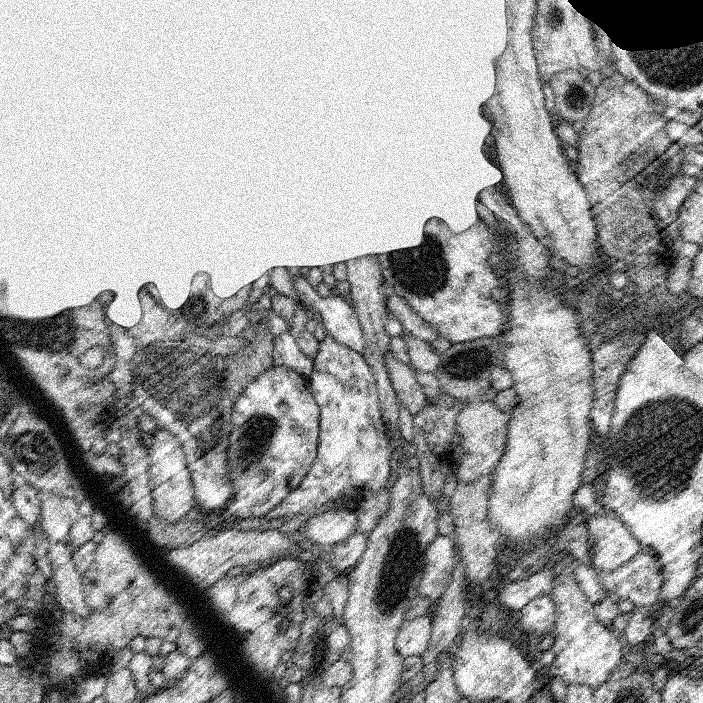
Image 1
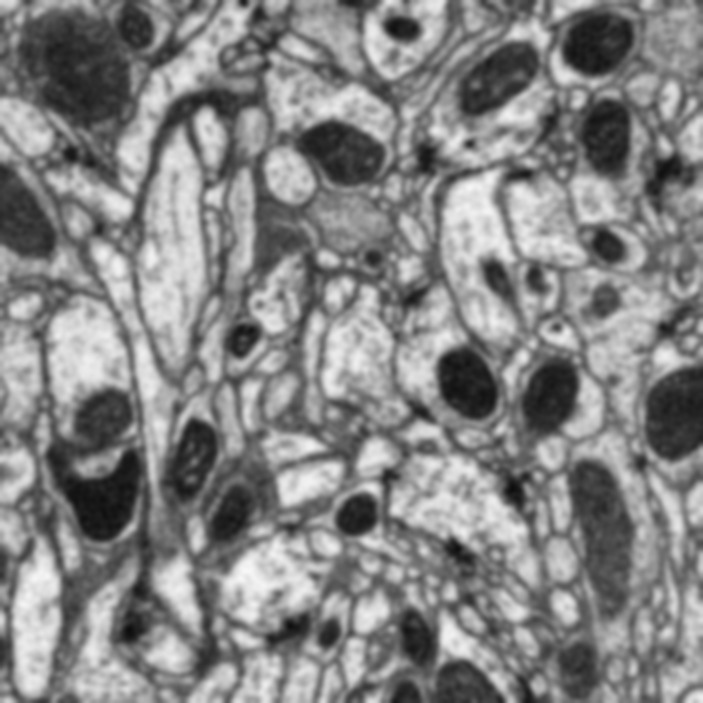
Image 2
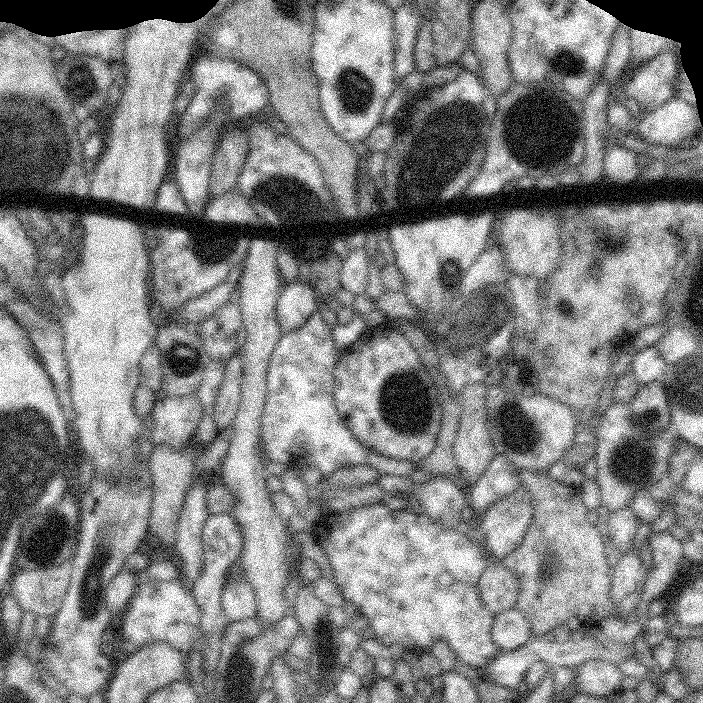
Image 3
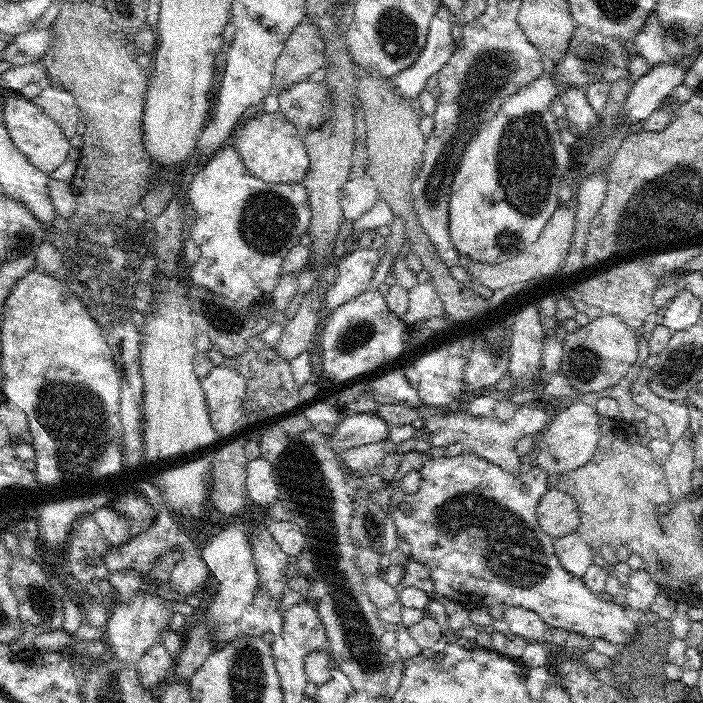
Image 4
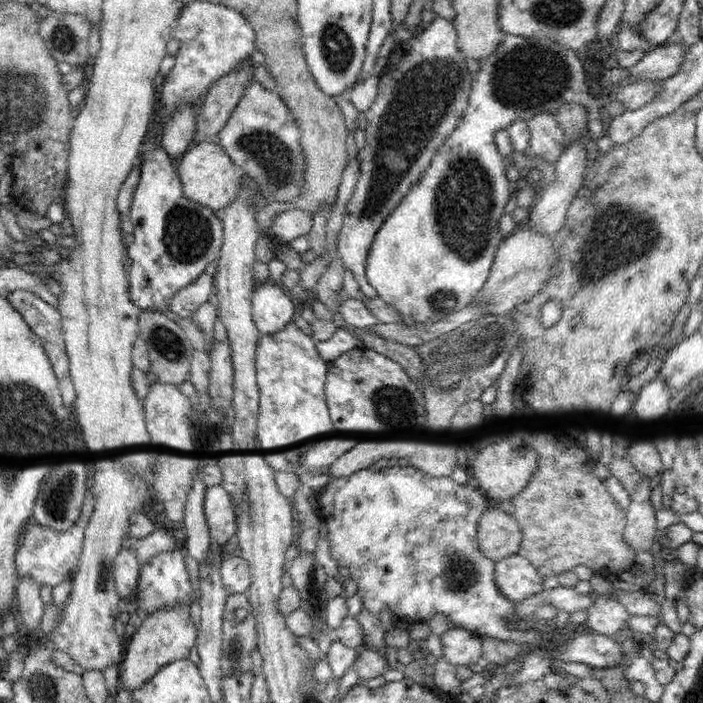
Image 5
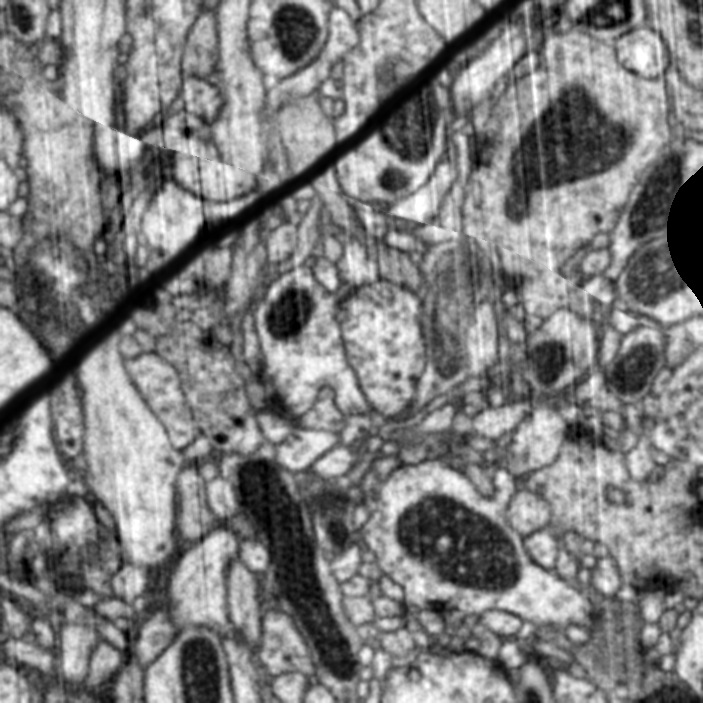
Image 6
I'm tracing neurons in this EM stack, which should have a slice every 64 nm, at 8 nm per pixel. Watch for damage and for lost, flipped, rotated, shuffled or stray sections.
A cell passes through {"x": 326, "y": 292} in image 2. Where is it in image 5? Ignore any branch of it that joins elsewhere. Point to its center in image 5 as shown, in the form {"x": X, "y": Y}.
{"x": 275, "y": 306}

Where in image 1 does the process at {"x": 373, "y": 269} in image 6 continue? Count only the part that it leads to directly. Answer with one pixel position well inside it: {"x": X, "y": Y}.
{"x": 284, "y": 351}

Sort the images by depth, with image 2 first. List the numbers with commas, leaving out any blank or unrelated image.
2, 3, 5, 1, 4, 6

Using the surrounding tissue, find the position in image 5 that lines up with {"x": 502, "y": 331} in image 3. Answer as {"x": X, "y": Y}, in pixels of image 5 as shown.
{"x": 501, "y": 356}

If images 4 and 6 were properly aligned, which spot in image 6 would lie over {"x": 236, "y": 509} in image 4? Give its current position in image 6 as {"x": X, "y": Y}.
{"x": 198, "y": 529}

